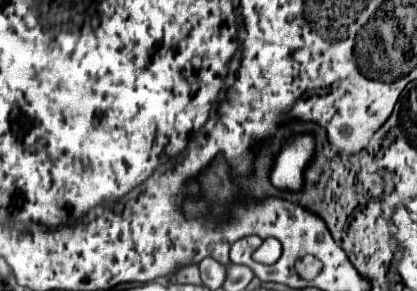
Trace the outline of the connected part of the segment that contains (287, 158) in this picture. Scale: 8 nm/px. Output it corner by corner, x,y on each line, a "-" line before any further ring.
298,135
292,141
288,141
274,161
270,181
278,189
298,191
302,185
302,173
306,169
306,163
312,159
312,153
314,153
312,135

